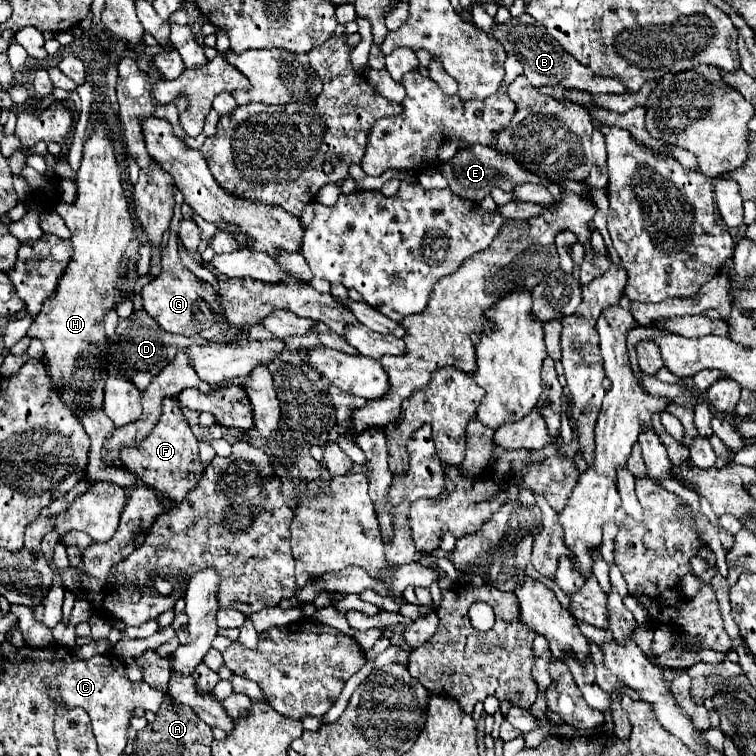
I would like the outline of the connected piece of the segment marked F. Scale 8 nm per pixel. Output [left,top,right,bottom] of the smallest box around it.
[120,398,204,500]

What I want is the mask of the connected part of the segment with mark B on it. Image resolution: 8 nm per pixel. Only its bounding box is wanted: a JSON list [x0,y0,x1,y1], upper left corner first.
[488,12,626,94]

